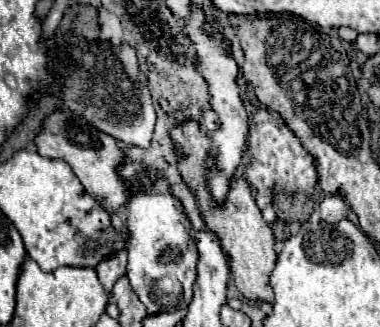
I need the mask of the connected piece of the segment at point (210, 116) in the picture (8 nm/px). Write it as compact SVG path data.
M212 109L202 111L202 125L208 133L214 133L218 129L218 115Z

